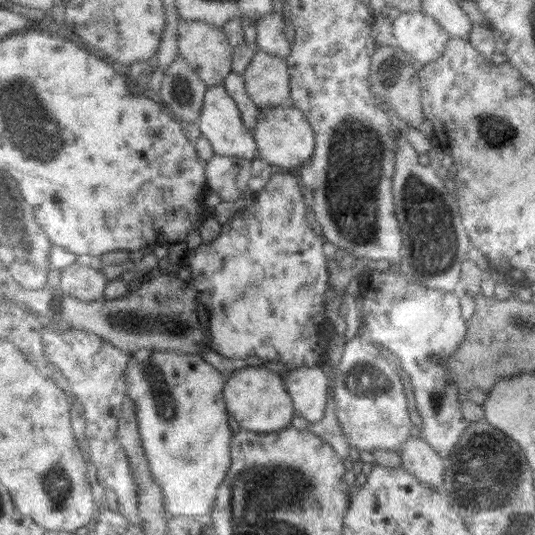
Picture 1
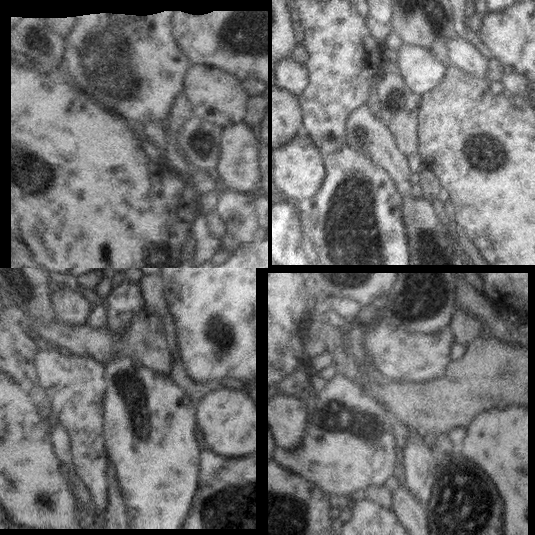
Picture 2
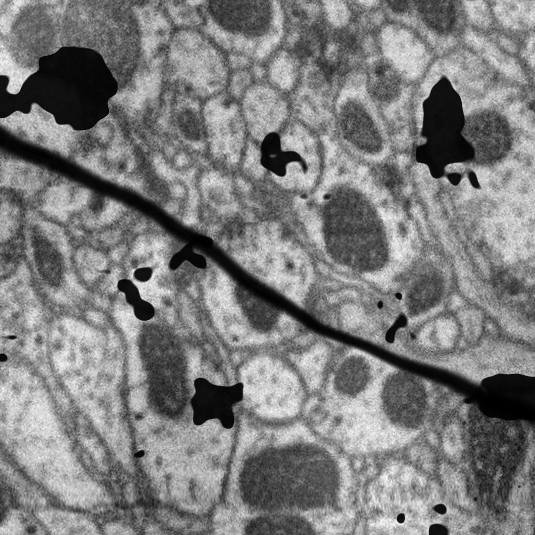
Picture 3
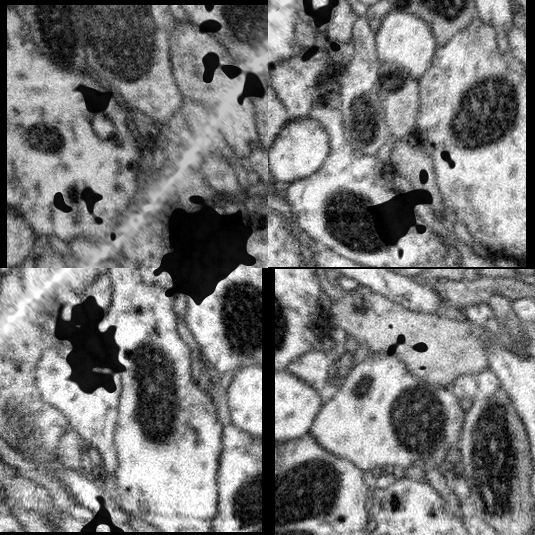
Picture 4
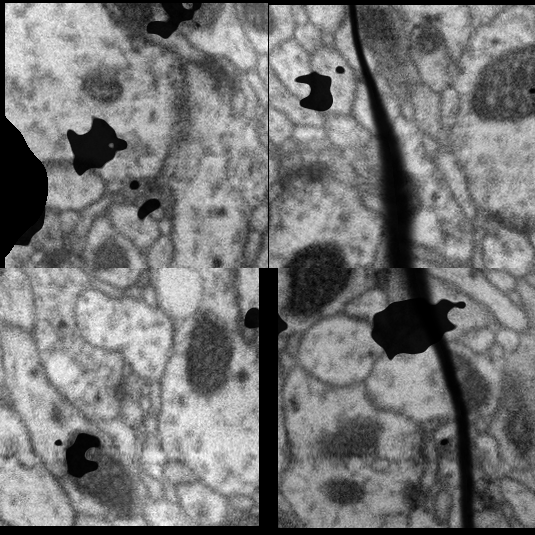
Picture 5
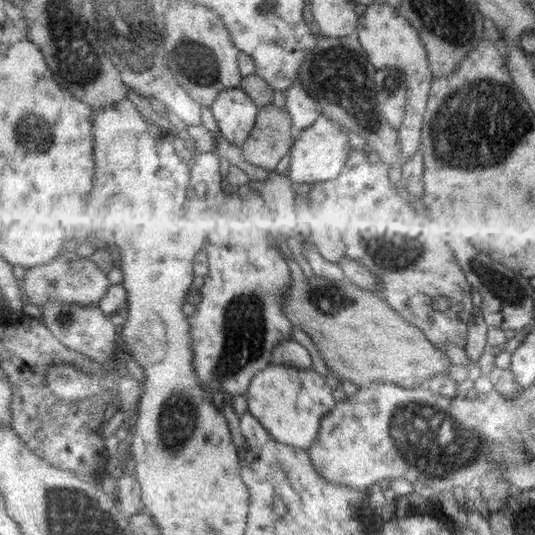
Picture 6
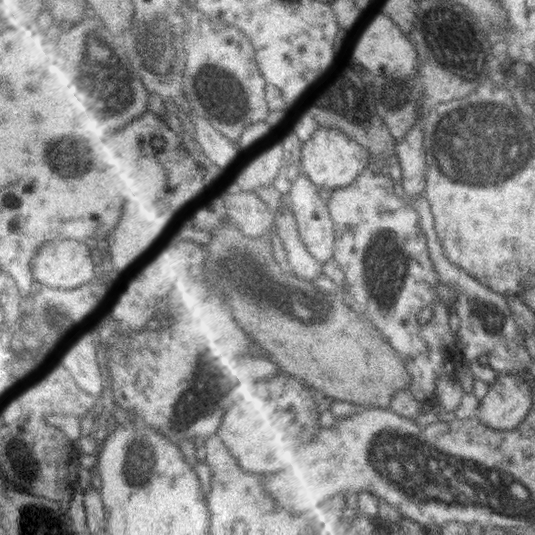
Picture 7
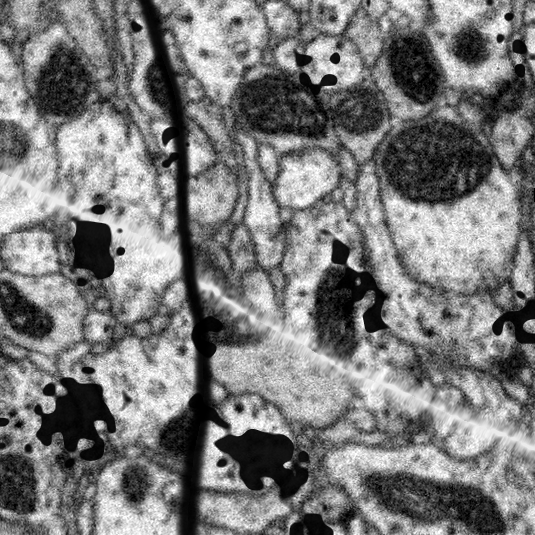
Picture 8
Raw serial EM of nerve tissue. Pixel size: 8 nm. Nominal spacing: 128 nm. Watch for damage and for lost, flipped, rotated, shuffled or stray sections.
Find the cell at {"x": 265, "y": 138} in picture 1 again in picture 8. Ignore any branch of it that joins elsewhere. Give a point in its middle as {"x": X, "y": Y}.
{"x": 308, "y": 177}

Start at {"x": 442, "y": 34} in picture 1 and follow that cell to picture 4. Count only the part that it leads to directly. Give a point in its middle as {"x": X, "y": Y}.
{"x": 401, "y": 38}

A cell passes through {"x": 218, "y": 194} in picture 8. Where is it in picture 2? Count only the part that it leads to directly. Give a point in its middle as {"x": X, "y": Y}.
{"x": 279, "y": 115}

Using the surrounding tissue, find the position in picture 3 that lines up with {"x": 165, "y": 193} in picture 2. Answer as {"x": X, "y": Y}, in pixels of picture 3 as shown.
{"x": 148, "y": 174}

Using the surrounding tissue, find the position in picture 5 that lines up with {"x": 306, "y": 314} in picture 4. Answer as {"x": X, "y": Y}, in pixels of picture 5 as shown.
{"x": 372, "y": 266}

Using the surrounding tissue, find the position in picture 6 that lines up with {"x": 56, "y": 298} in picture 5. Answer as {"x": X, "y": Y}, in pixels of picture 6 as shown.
{"x": 20, "y": 362}

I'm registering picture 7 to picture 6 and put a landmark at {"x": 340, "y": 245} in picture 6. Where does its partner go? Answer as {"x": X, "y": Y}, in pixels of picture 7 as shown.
{"x": 334, "y": 258}

